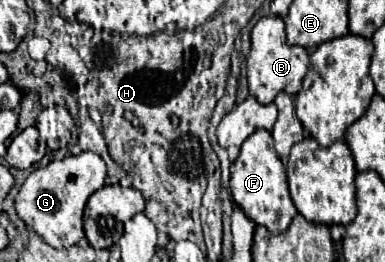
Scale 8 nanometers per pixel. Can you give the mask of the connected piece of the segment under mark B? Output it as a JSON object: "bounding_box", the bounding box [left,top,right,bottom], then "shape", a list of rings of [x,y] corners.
{"bounding_box":[246,16,310,104],"shape":[[[268,16],[258,20],[258,24],[252,28],[252,50],[246,60],[246,68],[248,68],[248,90],[260,104],[272,104],[280,92],[296,96],[302,86],[302,78],[308,70],[308,64],[310,64],[308,52],[304,48],[286,44],[282,18]]]}

